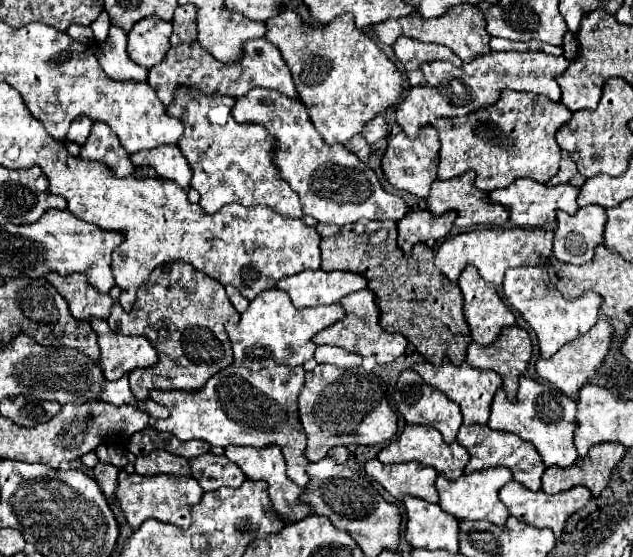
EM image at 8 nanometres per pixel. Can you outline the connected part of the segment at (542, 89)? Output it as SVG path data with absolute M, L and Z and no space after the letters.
M491 51L487 55L479 55L473 61L465 63L463 67L455 67L447 61L431 61L431 63L423 63L421 71L425 75L425 85L417 85L411 87L405 95L405 99L397 105L397 123L399 127L405 131L407 137L415 139L417 131L421 125L427 125L431 117L459 117L459 115L467 115L483 105L491 105L495 103L495 99L499 97L501 89L513 89L513 91L533 91L537 95L545 95L551 101L559 101L559 85L555 81L555 77L559 77L559 73L563 73L569 67L569 61L561 55L547 55L547 53L517 53L517 51L505 51L505 53L497 53Z

